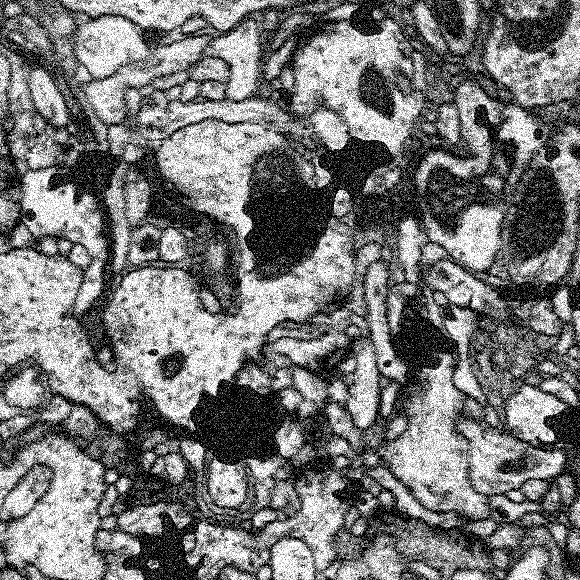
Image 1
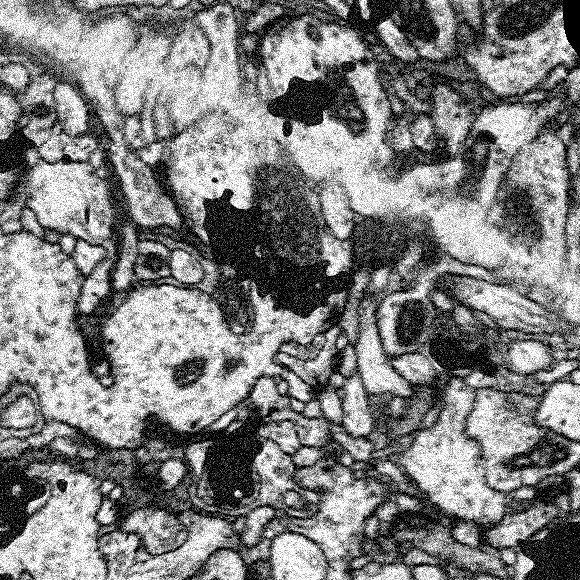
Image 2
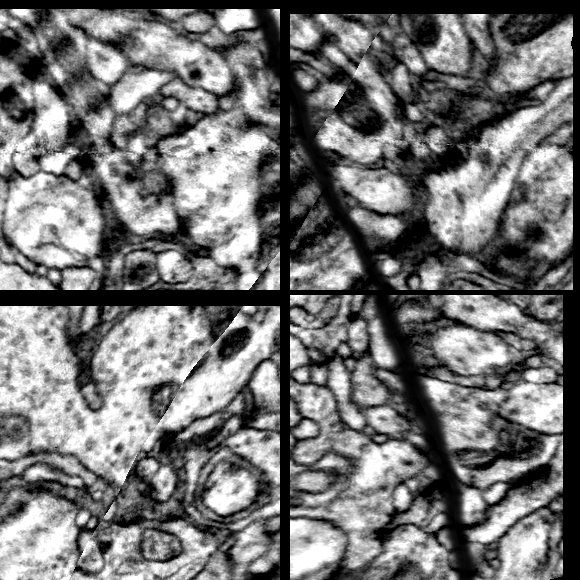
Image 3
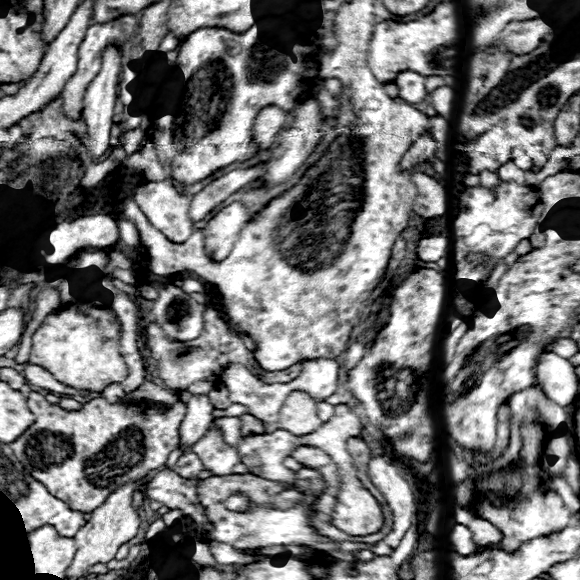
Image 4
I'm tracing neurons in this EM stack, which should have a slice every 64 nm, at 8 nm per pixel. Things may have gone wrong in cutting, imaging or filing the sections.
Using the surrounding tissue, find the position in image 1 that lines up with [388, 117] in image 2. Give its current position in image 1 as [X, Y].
[420, 112]

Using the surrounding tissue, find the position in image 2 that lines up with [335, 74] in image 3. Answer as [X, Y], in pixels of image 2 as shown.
[346, 33]

